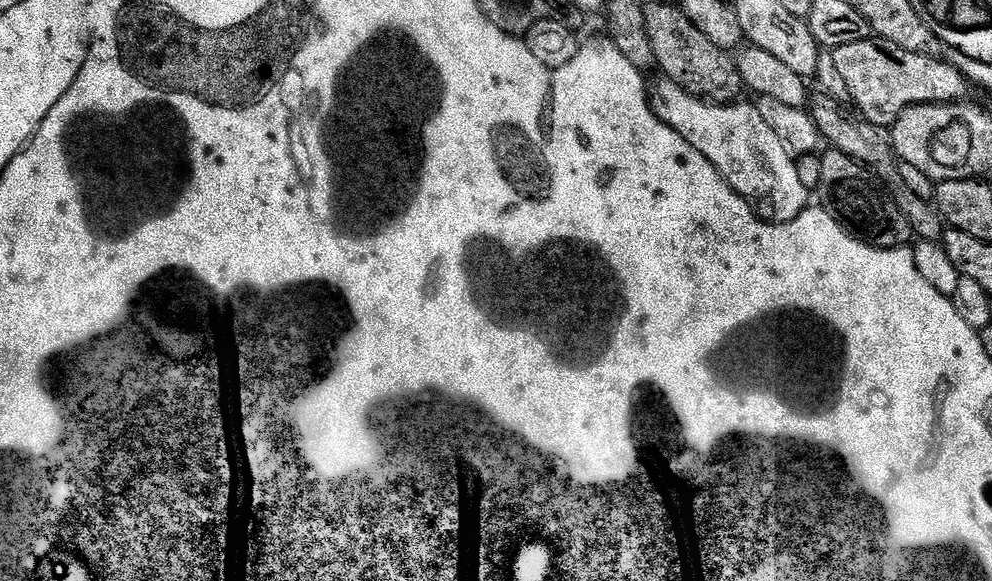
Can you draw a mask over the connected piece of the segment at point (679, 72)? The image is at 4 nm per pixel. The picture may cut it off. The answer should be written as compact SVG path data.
M647 4L643 5L646 18L646 34L650 38L650 46L654 50L654 58L658 68L661 68L667 79L673 80L678 86L682 86L691 96L700 100L710 100L713 104L731 104L741 99L740 92L745 91L744 79L740 77L740 71L736 68L735 59L725 49L714 46L690 18L679 7L672 4Z

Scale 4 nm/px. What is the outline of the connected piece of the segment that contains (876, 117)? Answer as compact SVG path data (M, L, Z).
M869 38L850 42L846 46L838 46L831 49L830 56L845 90L852 95L851 103L858 109L859 115L881 126L895 124L899 116L913 104L950 104L963 101L967 97L964 95L967 94L968 88L970 89L969 77L965 73L963 76L954 65L948 64L949 62L914 54L910 50L902 50L879 38Z

